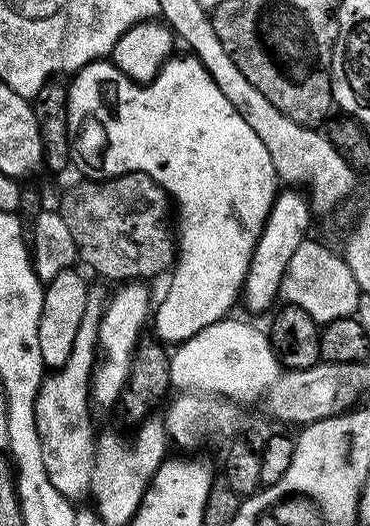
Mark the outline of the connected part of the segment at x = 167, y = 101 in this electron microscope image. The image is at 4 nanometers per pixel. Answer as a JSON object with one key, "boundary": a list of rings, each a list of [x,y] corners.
{"boundary":[[[194,56],[186,57],[169,57],[166,64],[159,69],[158,76],[146,84],[134,82],[132,78],[122,74],[115,67],[114,62],[110,60],[96,60],[90,62],[88,66],[81,67],[80,70],[76,70],[67,86],[67,133],[78,136],[82,130],[95,130],[99,126],[100,132],[103,133],[104,142],[104,171],[102,173],[107,176],[118,176],[120,174],[132,174],[134,170],[145,172],[150,178],[157,180],[157,184],[161,184],[164,190],[169,192],[169,198],[174,209],[175,206],[179,209],[179,226],[177,222],[177,250],[179,255],[169,274],[171,287],[168,288],[163,303],[160,306],[158,303],[153,310],[153,326],[155,322],[155,333],[153,334],[163,344],[170,344],[169,342],[180,344],[189,341],[195,333],[200,332],[206,325],[220,321],[232,313],[231,305],[237,302],[240,297],[243,282],[247,279],[247,269],[249,268],[249,260],[253,256],[253,248],[257,244],[259,233],[263,231],[263,224],[271,211],[271,205],[274,204],[277,193],[277,187],[275,187],[277,175],[273,168],[273,160],[269,160],[269,151],[265,149],[265,144],[261,144],[257,132],[253,132],[253,128],[249,128],[249,124],[245,124],[241,112],[237,112],[237,108],[233,108],[233,104],[229,104],[229,100],[225,100],[221,88],[217,88],[217,84],[213,84],[213,76],[209,76],[207,69]]]}

